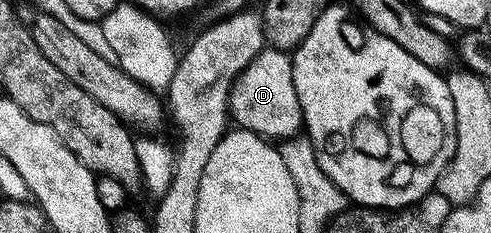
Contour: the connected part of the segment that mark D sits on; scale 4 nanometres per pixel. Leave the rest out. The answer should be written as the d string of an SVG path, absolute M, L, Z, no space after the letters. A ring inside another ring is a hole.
M264 46L232 83L228 94L228 114L241 130L254 132L269 141L301 134L304 118L302 105L298 105L298 93L294 90L291 54Z

